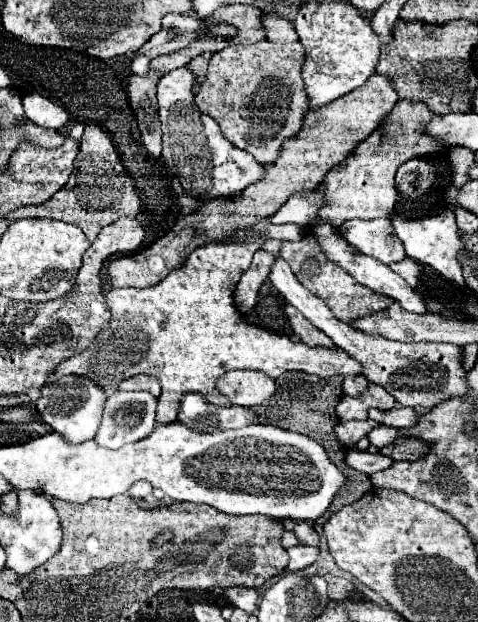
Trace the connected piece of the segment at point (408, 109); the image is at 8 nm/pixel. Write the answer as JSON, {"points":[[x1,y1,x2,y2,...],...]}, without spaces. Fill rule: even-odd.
{"points":[[398,100,392,112,378,124,378,128,366,140,362,140,340,166,332,168,324,176,318,188,326,194,326,202,324,208,318,210,318,216,334,224,334,228,340,228,350,218,374,220,390,216,398,198,394,186,396,170,412,158,432,158,446,148,442,140,432,138,426,132,426,124,434,116,436,114,422,102]]}

